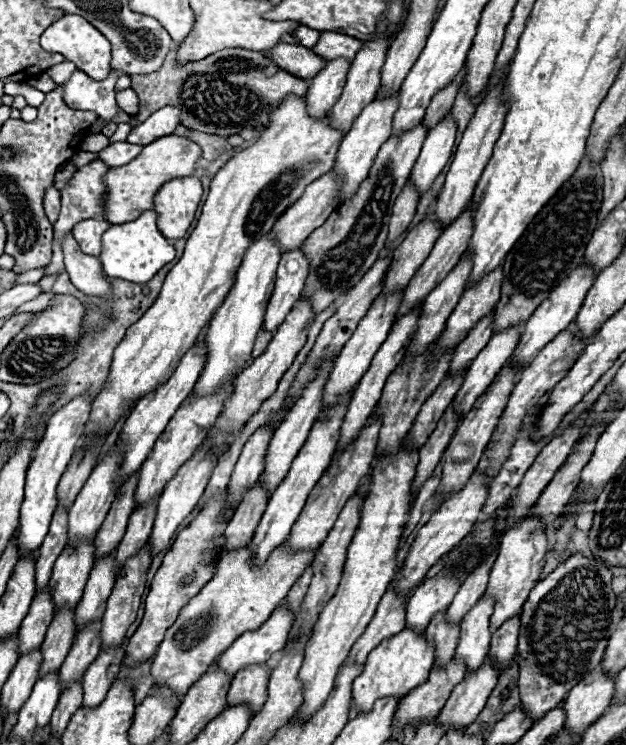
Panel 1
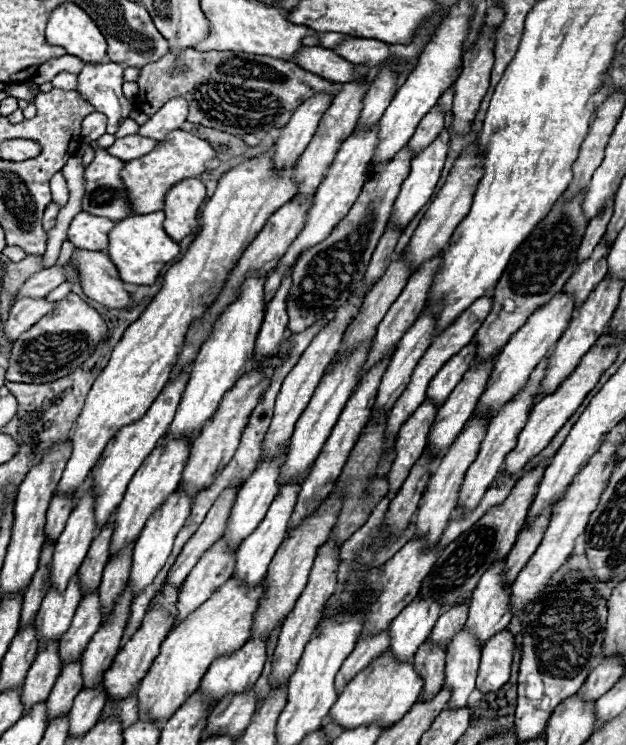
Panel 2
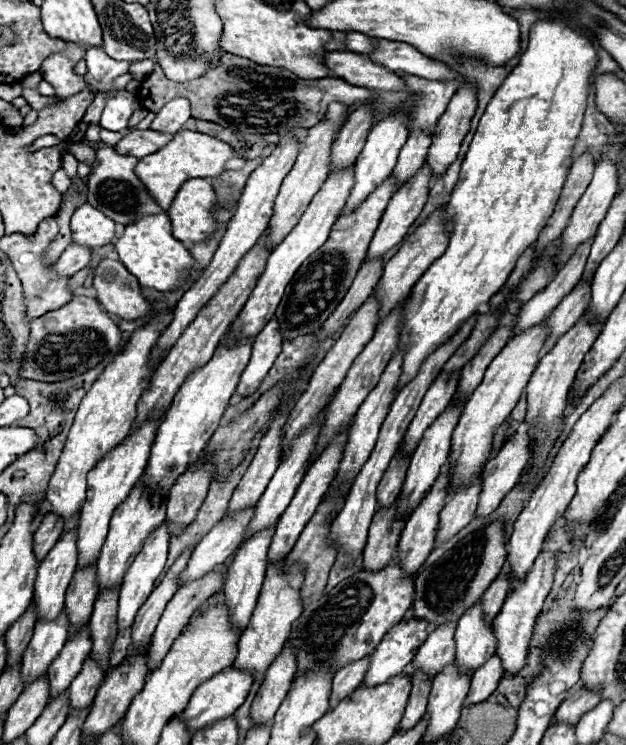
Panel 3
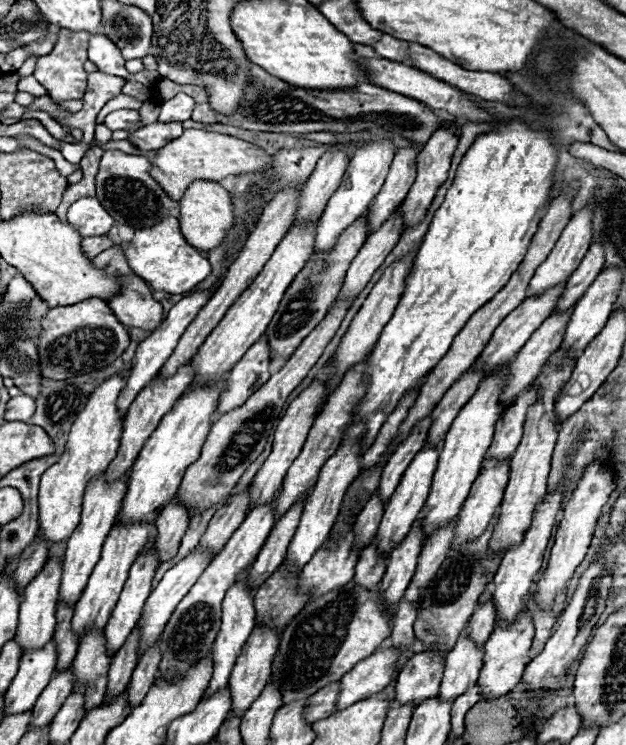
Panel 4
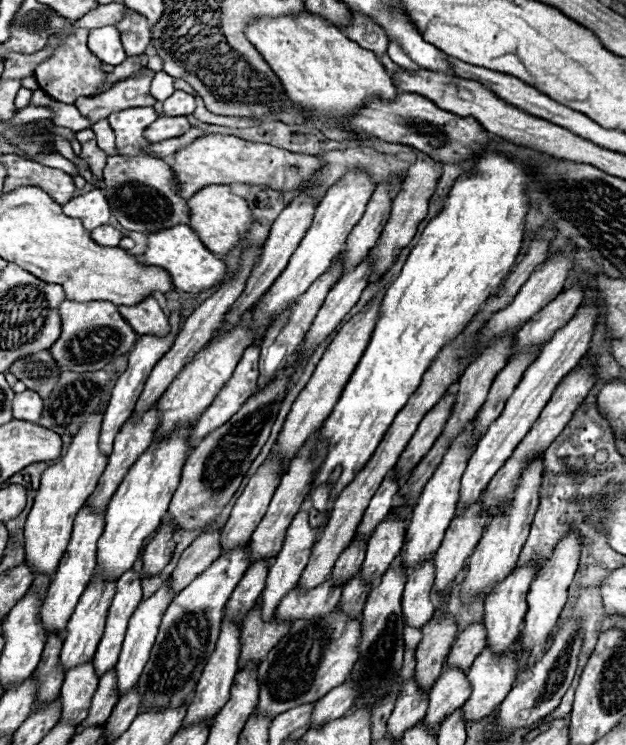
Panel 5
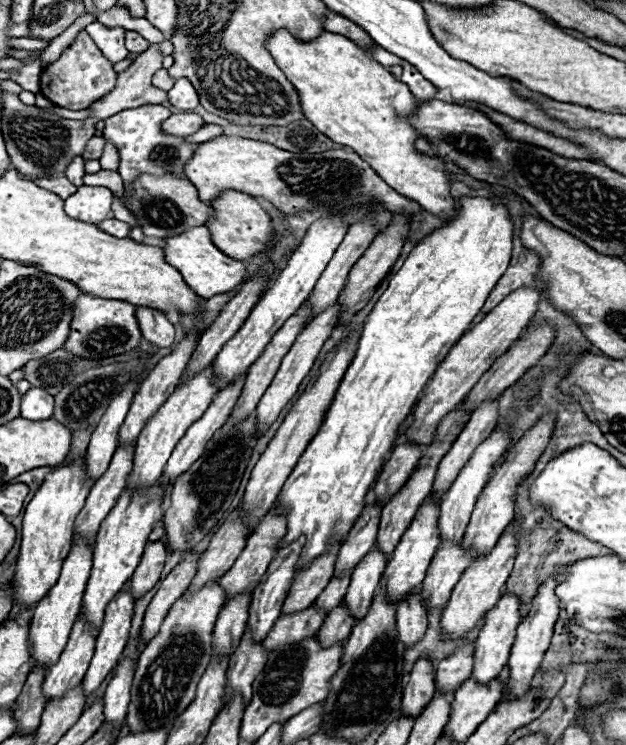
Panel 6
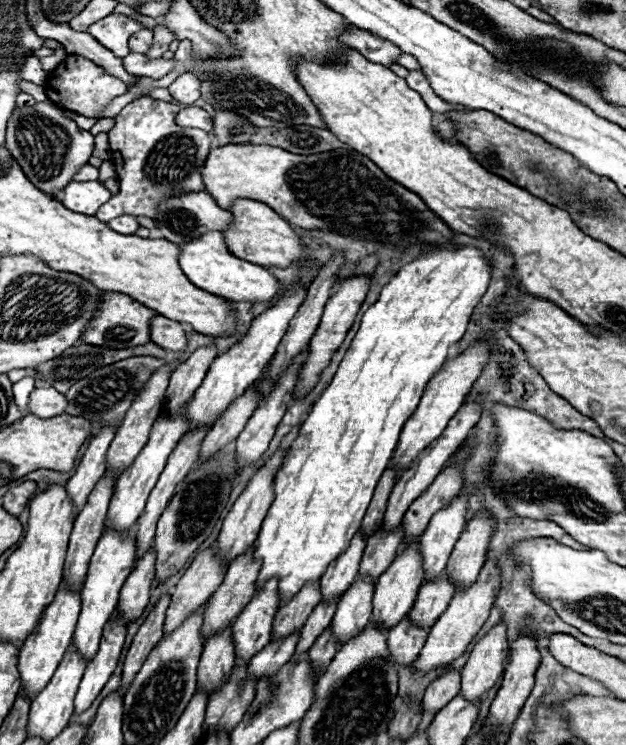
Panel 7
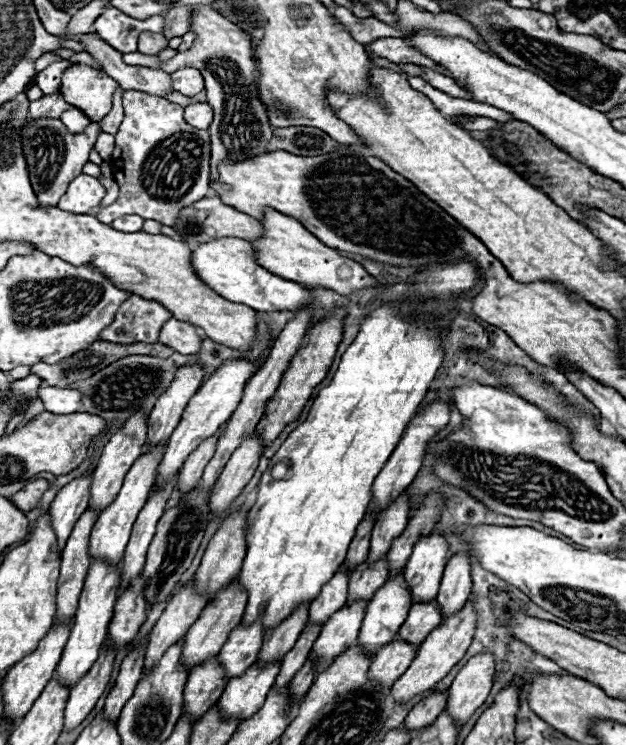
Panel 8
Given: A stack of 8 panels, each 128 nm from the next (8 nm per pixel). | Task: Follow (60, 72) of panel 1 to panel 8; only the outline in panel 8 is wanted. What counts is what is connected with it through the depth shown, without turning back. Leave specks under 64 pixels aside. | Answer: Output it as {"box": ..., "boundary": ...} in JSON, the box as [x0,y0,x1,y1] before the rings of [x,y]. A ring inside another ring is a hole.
{"box":[60,64,118,122],"boundary":[[[74,64],[62,74],[60,94],[68,104],[82,110],[90,120],[98,122],[112,110],[112,96],[118,88],[108,74],[86,64]]]}

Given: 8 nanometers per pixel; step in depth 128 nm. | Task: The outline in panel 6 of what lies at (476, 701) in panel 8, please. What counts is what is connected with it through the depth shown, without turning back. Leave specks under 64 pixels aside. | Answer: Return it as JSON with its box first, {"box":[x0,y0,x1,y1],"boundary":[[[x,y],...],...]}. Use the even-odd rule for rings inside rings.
{"box":[472,594,522,684],"boundary":[[[502,594],[502,598],[498,600],[498,604],[486,612],[484,616],[484,626],[480,630],[480,636],[476,640],[476,652],[474,652],[474,668],[472,668],[472,676],[482,684],[482,682],[490,682],[494,680],[500,670],[508,664],[508,654],[510,648],[514,644],[516,638],[516,626],[522,622],[522,614],[520,614],[520,598],[514,594]]]}

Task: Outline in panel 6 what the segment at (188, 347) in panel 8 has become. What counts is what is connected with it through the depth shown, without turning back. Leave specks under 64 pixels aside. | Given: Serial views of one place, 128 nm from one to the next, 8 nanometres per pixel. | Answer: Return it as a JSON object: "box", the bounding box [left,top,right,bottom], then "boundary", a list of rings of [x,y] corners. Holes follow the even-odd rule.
{"box":[136,308,174,348],"boundary":[[[136,308],[136,320],[142,330],[144,340],[152,342],[158,348],[172,346],[174,342],[174,326],[166,320],[164,312],[150,308]]]}

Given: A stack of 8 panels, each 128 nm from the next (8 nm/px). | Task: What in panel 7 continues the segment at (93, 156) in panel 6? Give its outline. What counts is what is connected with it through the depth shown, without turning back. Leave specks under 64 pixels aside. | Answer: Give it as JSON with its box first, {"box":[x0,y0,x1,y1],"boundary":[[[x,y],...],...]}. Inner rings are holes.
{"box":[92,132,110,160],"boundary":[[[102,132],[102,134],[96,136],[96,144],[94,144],[94,154],[92,156],[98,156],[102,160],[110,158],[110,148],[108,148],[108,136],[106,136],[106,132]]]}

